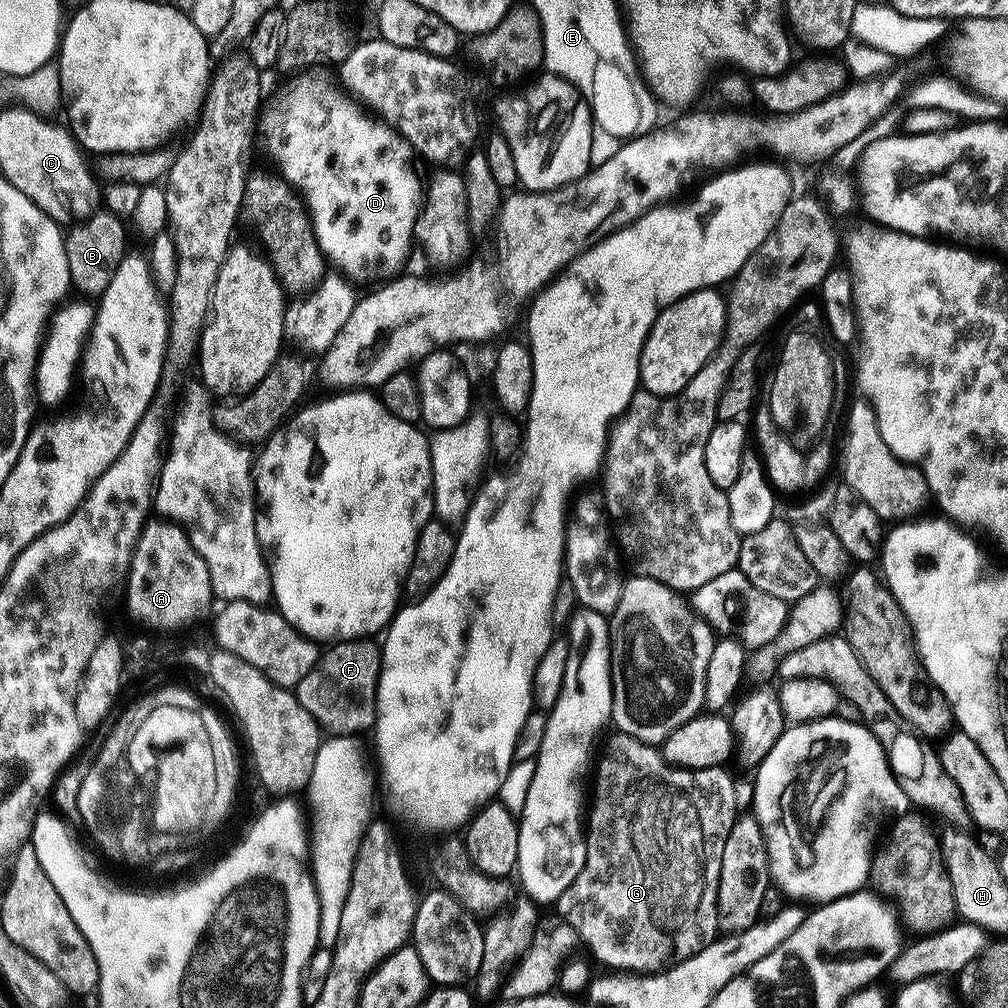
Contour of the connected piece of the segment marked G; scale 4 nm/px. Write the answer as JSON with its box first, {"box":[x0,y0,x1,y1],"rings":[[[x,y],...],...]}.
{"box":[554,731,738,974],"rings":[[[617,731],[616,736],[612,736],[608,741],[605,739],[604,744],[604,757],[597,759],[594,764],[594,780],[596,776],[596,789],[591,789],[590,792],[590,807],[586,812],[586,835],[584,841],[586,842],[586,862],[582,866],[582,870],[578,874],[578,878],[574,878],[574,882],[570,882],[570,886],[566,886],[566,890],[558,897],[554,905],[555,915],[560,919],[566,921],[570,927],[576,931],[579,943],[581,945],[588,944],[588,948],[592,951],[591,959],[595,961],[597,965],[600,964],[613,964],[613,969],[625,970],[630,974],[651,974],[653,972],[659,972],[665,966],[671,966],[679,961],[690,958],[694,954],[698,954],[698,950],[702,950],[713,940],[717,939],[720,932],[720,923],[718,922],[718,882],[720,881],[720,875],[722,874],[722,846],[726,846],[726,838],[730,834],[730,830],[734,826],[738,815],[738,809],[736,809],[736,784],[732,781],[732,776],[723,767],[718,768],[673,768],[671,764],[667,764],[662,755],[659,747],[651,744],[643,744],[641,740],[636,740],[633,736],[627,736],[625,732]]]}

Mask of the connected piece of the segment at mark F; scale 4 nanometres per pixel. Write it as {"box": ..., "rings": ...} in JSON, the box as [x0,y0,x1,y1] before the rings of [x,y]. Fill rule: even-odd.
{"box":[295,638,382,738],"rings":[[[365,638],[362,640],[342,640],[331,645],[332,648],[327,652],[327,650],[321,651],[320,658],[317,660],[315,666],[310,670],[310,674],[306,674],[306,678],[302,678],[302,682],[298,682],[295,686],[296,697],[298,702],[302,702],[302,706],[308,711],[311,716],[316,719],[317,724],[320,725],[321,729],[325,733],[331,734],[336,738],[348,738],[353,734],[360,734],[356,732],[364,732],[373,727],[376,723],[376,691],[378,690],[378,682],[380,681],[380,654],[382,651],[381,645],[377,643],[375,639]]]}

